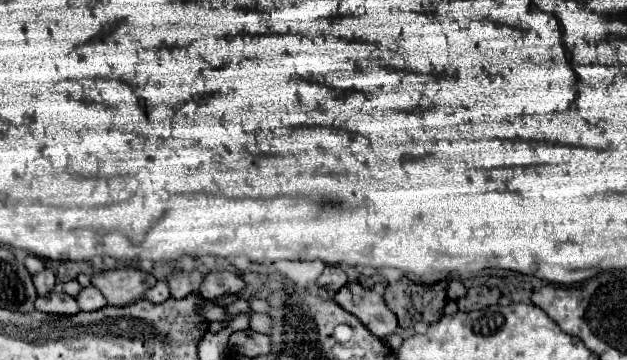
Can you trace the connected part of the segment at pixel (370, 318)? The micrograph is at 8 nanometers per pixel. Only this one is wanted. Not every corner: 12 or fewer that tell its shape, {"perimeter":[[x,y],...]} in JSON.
{"perimeter":[[358,282],[334,300],[378,338],[394,334],[398,318],[376,290]]}

